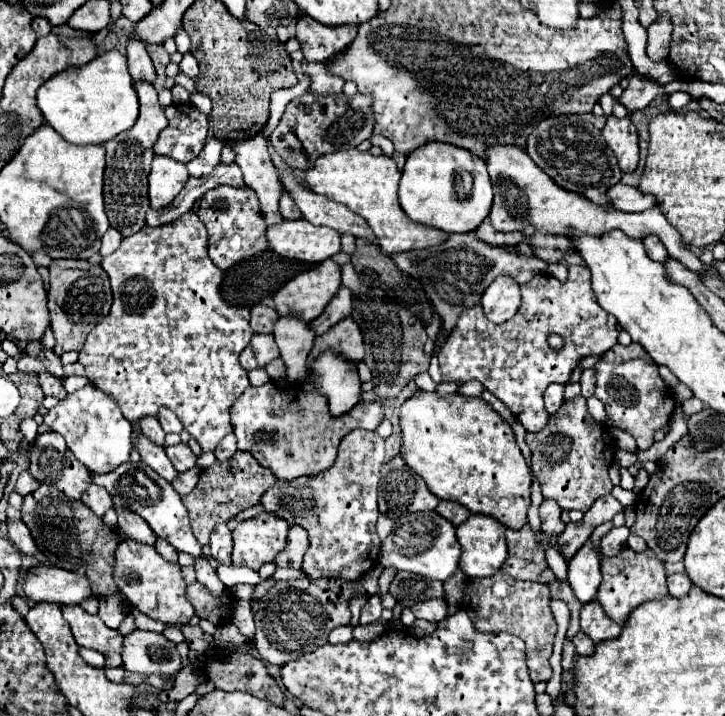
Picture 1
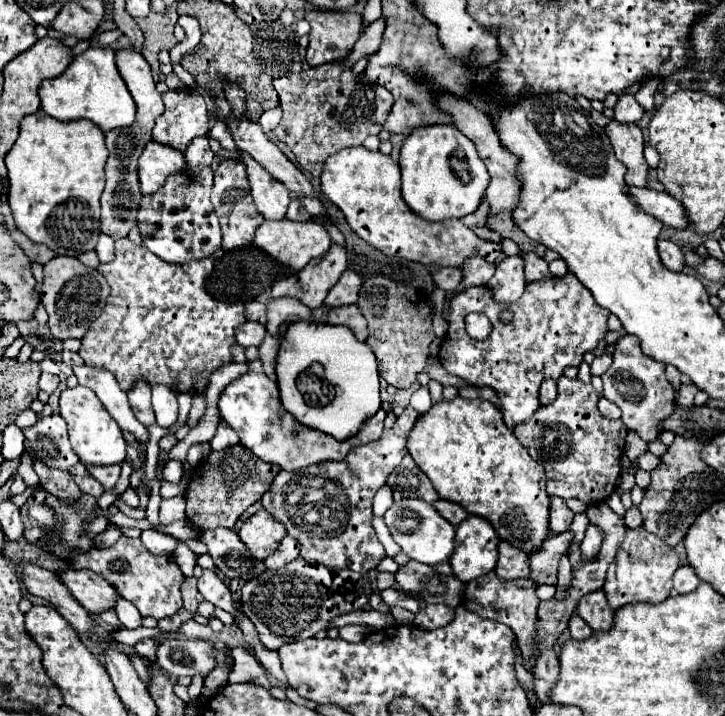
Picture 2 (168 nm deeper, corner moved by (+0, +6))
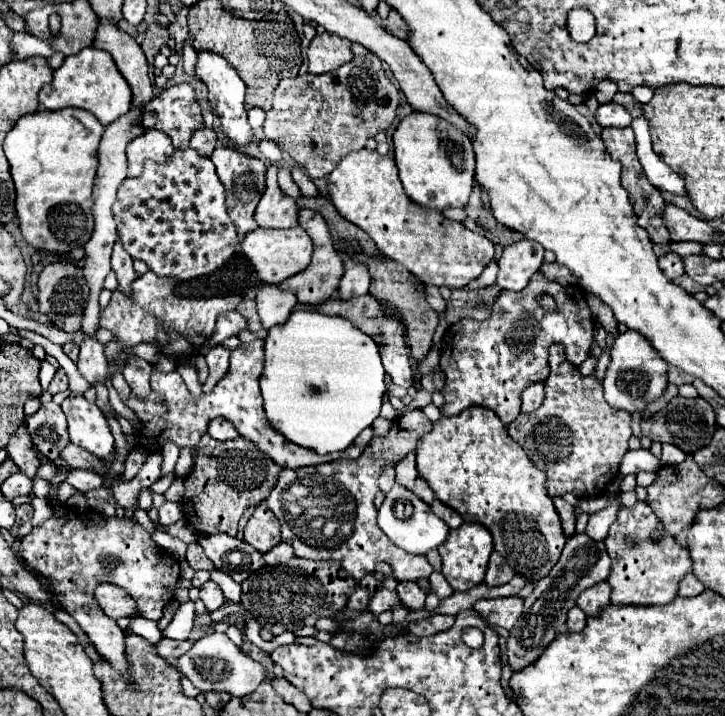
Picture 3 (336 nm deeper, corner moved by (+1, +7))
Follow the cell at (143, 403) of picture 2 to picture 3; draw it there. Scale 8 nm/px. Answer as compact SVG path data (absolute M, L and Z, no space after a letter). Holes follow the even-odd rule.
M130 356L126 360L126 368L122 370L126 382L130 384L132 392L136 396L146 396L150 392L150 374L152 374L152 364L138 356Z

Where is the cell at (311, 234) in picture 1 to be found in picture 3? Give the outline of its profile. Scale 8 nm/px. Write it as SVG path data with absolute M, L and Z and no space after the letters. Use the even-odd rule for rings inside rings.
M256 228L248 232L242 240L242 256L250 262L250 266L256 272L256 278L264 284L280 284L282 280L294 276L296 272L302 272L312 258L312 240L310 236L300 228L288 228L288 230L272 230L272 228Z

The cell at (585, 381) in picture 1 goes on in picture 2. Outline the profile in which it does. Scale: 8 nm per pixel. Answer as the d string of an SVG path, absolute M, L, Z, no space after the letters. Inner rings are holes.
M603 353L603 355L595 357L591 363L591 375L603 375L609 369L609 365L611 365L611 355Z

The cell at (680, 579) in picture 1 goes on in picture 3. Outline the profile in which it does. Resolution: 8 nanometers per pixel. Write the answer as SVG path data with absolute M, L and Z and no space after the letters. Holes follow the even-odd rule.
M690 572L682 578L682 582L680 582L680 596L698 596L702 590L706 590Z

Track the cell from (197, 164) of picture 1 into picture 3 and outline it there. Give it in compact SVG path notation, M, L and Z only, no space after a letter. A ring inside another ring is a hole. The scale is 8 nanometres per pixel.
M202 124L202 128L198 128L198 132L194 132L194 136L190 140L190 148L198 150L198 154L202 154L202 156L212 156L214 148L216 148L216 140L218 140L216 130L212 126Z

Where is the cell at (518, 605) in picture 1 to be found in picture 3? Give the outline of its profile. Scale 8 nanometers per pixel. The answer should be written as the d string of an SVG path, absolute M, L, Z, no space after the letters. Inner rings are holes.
M508 596L508 598L494 598L494 600L478 600L472 606L484 620L494 626L510 630L516 620L522 616L522 598Z

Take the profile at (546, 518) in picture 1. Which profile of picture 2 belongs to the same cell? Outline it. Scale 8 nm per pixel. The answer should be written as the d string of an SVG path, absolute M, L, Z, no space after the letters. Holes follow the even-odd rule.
M551 497L549 505L549 529L551 533L563 533L573 521L573 511L565 505L561 497Z

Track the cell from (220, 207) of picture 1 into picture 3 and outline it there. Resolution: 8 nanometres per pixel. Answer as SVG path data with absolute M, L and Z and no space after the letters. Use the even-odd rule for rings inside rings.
M218 146L212 154L212 162L216 166L216 172L226 188L226 208L230 218L236 224L238 236L246 236L248 232L252 232L258 224L254 220L254 210L258 206L258 200L262 196L262 188L266 184L266 164L254 156L248 156L236 148L228 148L228 146Z

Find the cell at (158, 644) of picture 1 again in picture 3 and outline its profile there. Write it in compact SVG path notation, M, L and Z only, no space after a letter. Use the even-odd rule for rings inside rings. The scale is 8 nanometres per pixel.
M210 634L200 638L192 650L180 656L180 674L184 674L202 692L228 692L230 696L250 696L260 682L268 678L268 670L242 652L226 634Z

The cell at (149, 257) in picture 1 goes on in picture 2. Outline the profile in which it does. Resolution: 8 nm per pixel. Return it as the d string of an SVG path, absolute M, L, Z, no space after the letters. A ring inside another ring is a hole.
M129 237L115 241L115 259L97 267L109 281L111 295L103 313L91 323L87 335L81 339L79 355L85 365L113 373L125 393L129 393L135 383L149 381L151 387L165 385L175 393L203 397L211 373L223 365L231 365L231 347L237 343L235 329L247 321L243 313L245 285L243 279L237 281L237 277L241 277L237 275L237 265L239 263L233 259L219 257L191 261L191 265L167 265L143 243L137 245Z

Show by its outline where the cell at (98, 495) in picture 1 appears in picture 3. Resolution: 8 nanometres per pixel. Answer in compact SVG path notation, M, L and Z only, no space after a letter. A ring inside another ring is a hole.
M74 468L74 470L70 470L66 482L72 484L80 492L88 492L88 490L94 490L94 488L102 486L102 476L94 474L92 470L76 470Z

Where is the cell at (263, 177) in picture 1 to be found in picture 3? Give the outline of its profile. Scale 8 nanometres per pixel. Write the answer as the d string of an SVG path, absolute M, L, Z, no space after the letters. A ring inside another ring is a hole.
M268 166L266 190L256 208L256 222L264 228L294 228L298 226L298 204L288 198L276 182L276 166Z

